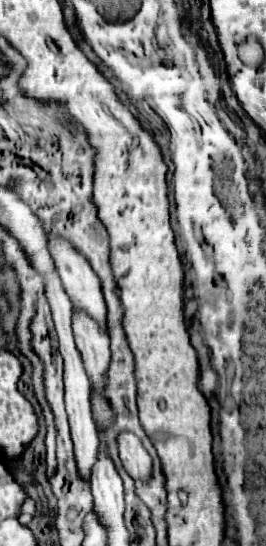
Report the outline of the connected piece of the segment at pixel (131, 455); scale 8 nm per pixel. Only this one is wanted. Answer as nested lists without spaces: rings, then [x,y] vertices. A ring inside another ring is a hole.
[[[120,432],[116,440],[118,440],[118,456],[120,456],[126,472],[134,480],[148,480],[152,460],[150,460],[146,448],[142,446],[140,438],[132,432]]]

